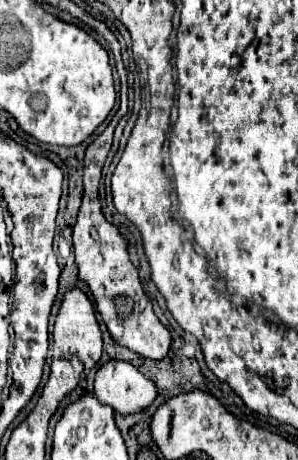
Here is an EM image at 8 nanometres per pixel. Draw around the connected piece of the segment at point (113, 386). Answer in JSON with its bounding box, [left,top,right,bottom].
[94,360,158,414]

